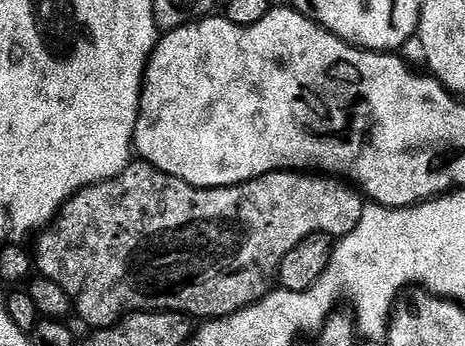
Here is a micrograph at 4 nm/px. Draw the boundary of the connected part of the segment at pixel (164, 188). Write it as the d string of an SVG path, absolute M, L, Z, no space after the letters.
M135 161L115 179L106 179L104 183L94 183L91 187L81 189L55 214L51 222L38 232L34 240L36 243L35 247L33 246L33 263L38 274L49 281L57 281L57 285L65 289L71 299L74 314L79 314L88 323L88 328L111 327L118 319L132 315L135 311L181 311L195 321L210 321L237 313L253 305L258 299L264 299L268 291L272 290L281 261L285 253L289 253L289 249L297 249L297 245L301 245L301 241L305 241L305 237L310 235L342 237L353 233L353 229L357 229L361 221L365 206L364 196L354 186L335 177L316 177L314 174L298 171L274 171L232 187L191 187L185 181L174 179L172 175L162 176L158 180L158 187L151 180L151 175L153 176L153 169L148 163Z

